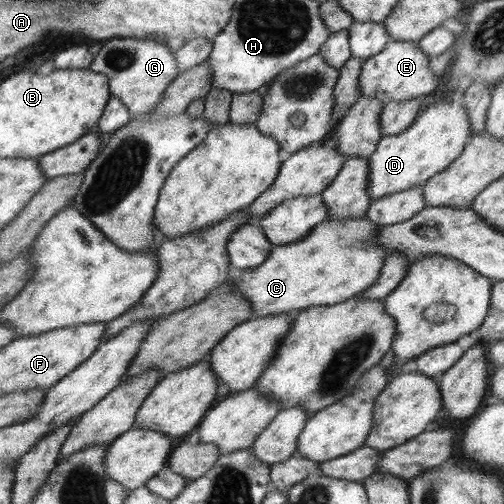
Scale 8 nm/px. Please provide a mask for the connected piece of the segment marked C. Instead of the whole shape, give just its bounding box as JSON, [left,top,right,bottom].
[231,218,388,317]

